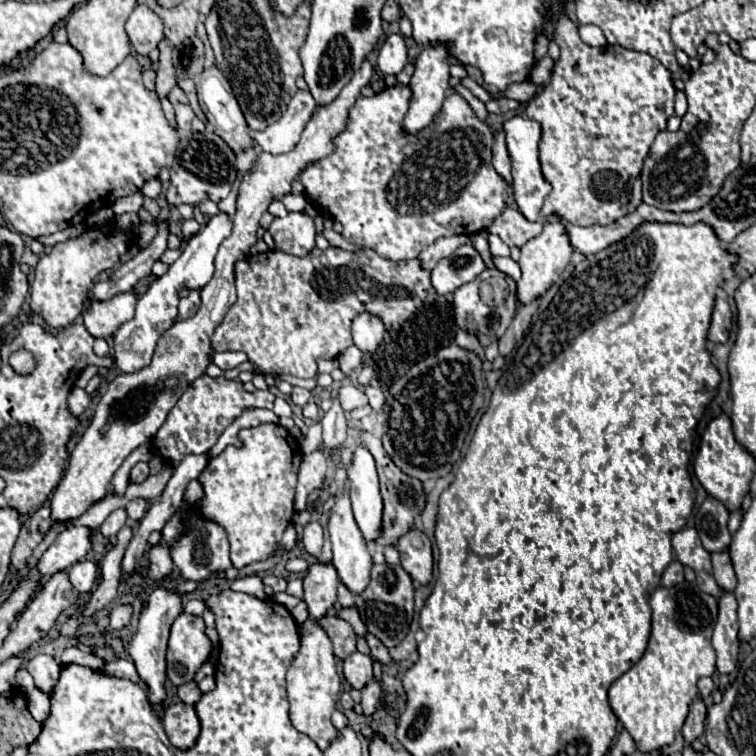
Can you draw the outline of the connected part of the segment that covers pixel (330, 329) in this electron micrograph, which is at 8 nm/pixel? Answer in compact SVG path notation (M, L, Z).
M330 247L328 251L314 249L306 257L286 255L282 251L266 251L258 255L248 255L236 261L236 289L238 299L226 313L224 321L216 327L212 335L214 351L242 351L248 361L254 365L256 373L266 375L296 375L296 377L316 377L320 359L334 359L346 347L352 345L350 323L362 313L370 311L384 319L384 325L390 329L400 329L400 325L416 313L430 287L430 273L422 273L418 259L410 261L386 261L378 257L372 249L362 249L358 253L350 253L338 247Z

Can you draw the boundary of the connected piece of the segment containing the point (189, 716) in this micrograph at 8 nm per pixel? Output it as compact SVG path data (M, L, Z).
M186 703L168 705L164 709L162 723L164 723L170 743L176 749L186 751L196 745L196 741L200 737L200 719L192 705L186 705Z

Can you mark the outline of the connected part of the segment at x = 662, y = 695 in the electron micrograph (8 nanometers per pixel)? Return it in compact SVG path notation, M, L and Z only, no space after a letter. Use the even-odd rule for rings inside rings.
M680 583L674 587L658 587L650 595L652 607L652 633L648 641L648 649L642 659L632 665L622 677L618 677L608 689L608 701L616 717L622 721L624 729L632 735L638 751L654 751L662 745L670 745L680 733L684 719L688 715L688 707L692 699L698 695L698 679L704 675L712 675L716 671L716 653L710 645L714 621L718 615L718 603L712 595L702 591L696 583Z

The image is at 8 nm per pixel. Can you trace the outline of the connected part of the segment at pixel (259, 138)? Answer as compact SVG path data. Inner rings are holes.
M298 91L288 103L286 113L274 125L270 125L270 129L252 131L250 135L256 141L256 145L260 145L260 149L266 153L272 155L288 153L298 145L302 129L310 121L314 109L316 109L316 101L312 93Z

